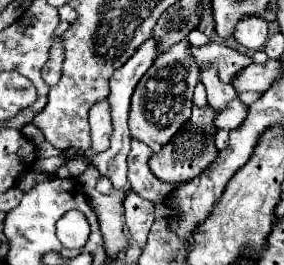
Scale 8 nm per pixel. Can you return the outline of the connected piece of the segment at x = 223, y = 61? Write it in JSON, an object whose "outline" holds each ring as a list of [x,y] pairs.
{"outline":[[[210,42],[210,44],[200,46],[200,48],[194,46],[192,54],[196,56],[200,66],[214,64],[224,82],[230,82],[240,70],[244,70],[244,66],[252,64],[250,56],[244,56],[244,54],[232,50],[232,48],[224,46],[224,44],[216,44],[216,42]]]}

